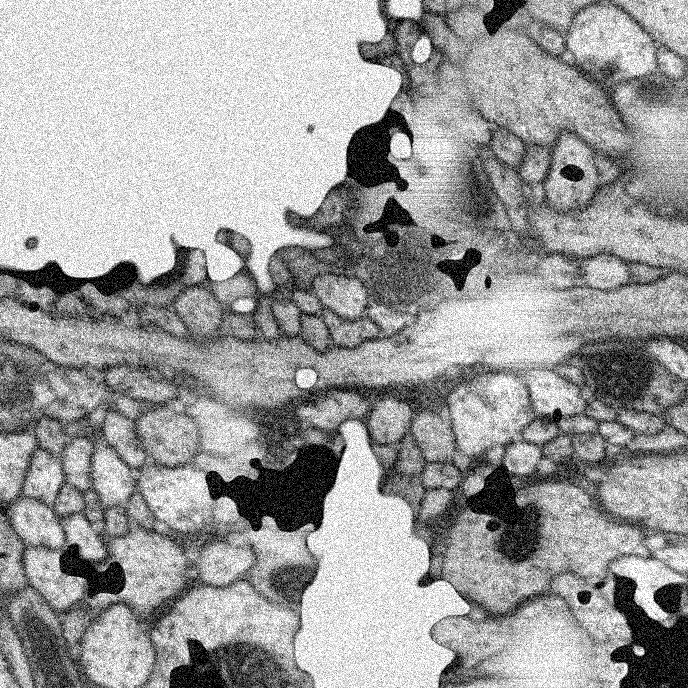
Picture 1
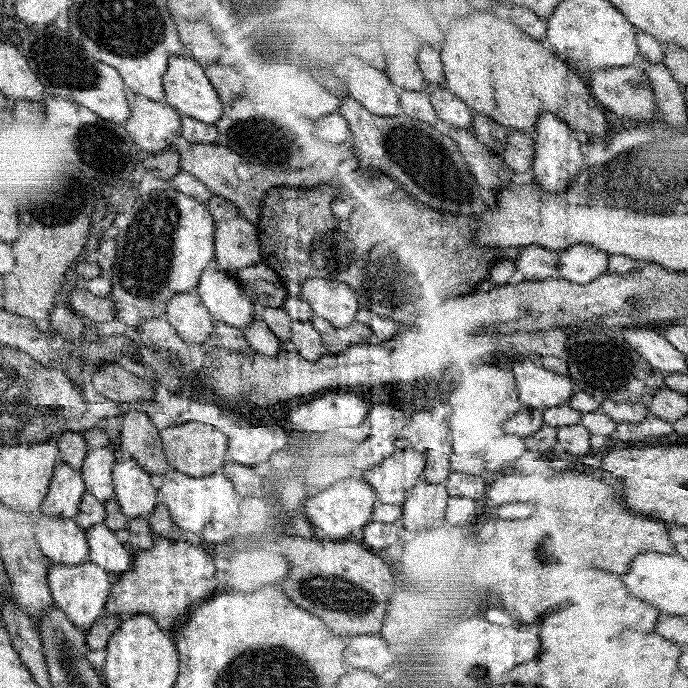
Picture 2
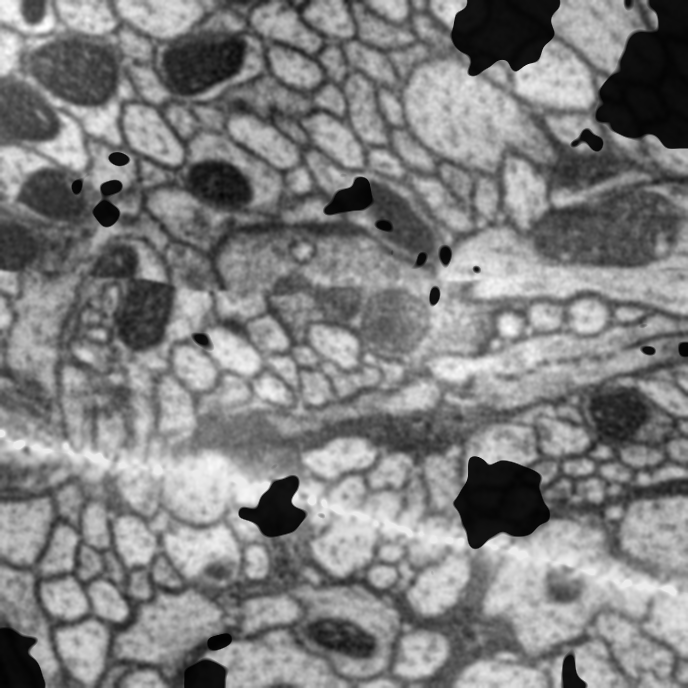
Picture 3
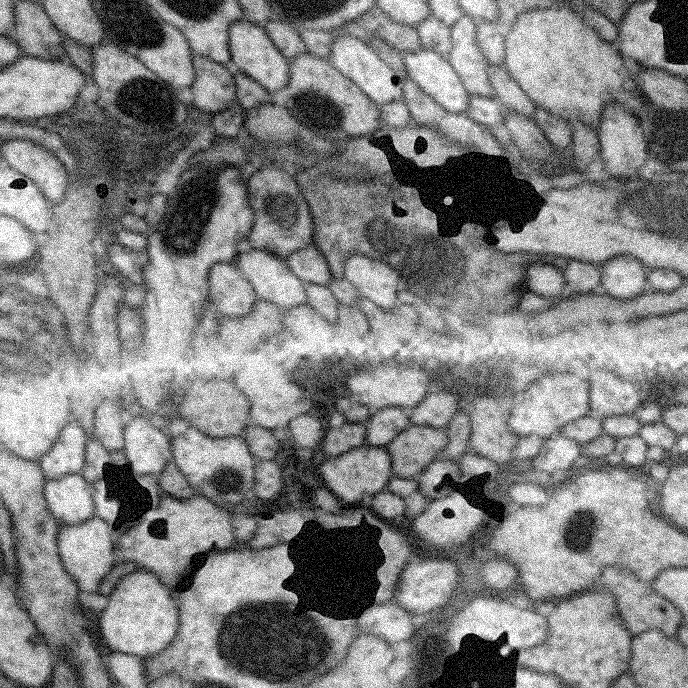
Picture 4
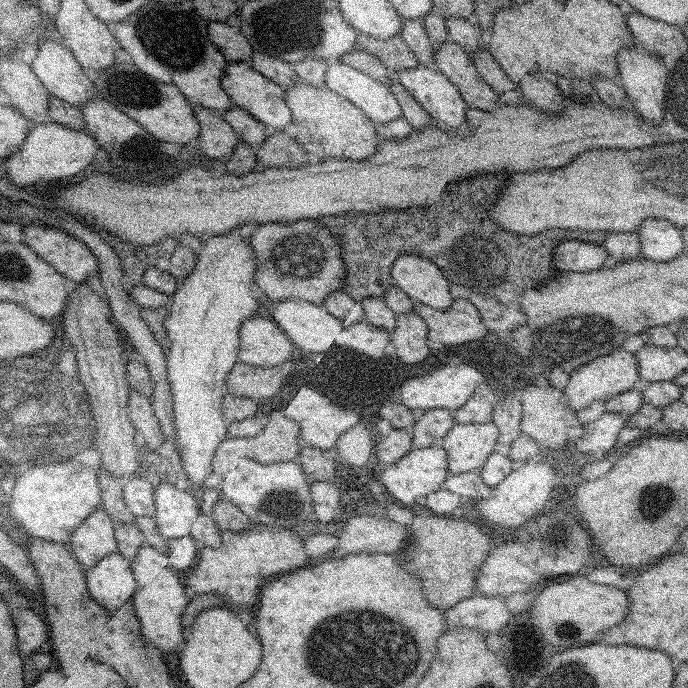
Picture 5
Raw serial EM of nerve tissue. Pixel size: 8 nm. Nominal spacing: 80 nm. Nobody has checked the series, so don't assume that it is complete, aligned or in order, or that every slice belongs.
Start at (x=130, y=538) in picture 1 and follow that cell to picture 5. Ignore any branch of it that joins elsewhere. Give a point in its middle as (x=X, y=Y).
(x=234, y=573)

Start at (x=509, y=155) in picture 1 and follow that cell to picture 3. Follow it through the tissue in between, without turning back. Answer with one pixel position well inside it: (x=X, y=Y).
(x=460, y=181)

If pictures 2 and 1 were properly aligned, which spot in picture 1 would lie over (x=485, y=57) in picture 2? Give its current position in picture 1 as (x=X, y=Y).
(x=505, y=66)

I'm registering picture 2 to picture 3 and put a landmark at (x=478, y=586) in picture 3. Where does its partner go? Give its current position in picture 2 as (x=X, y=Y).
(x=478, y=547)

